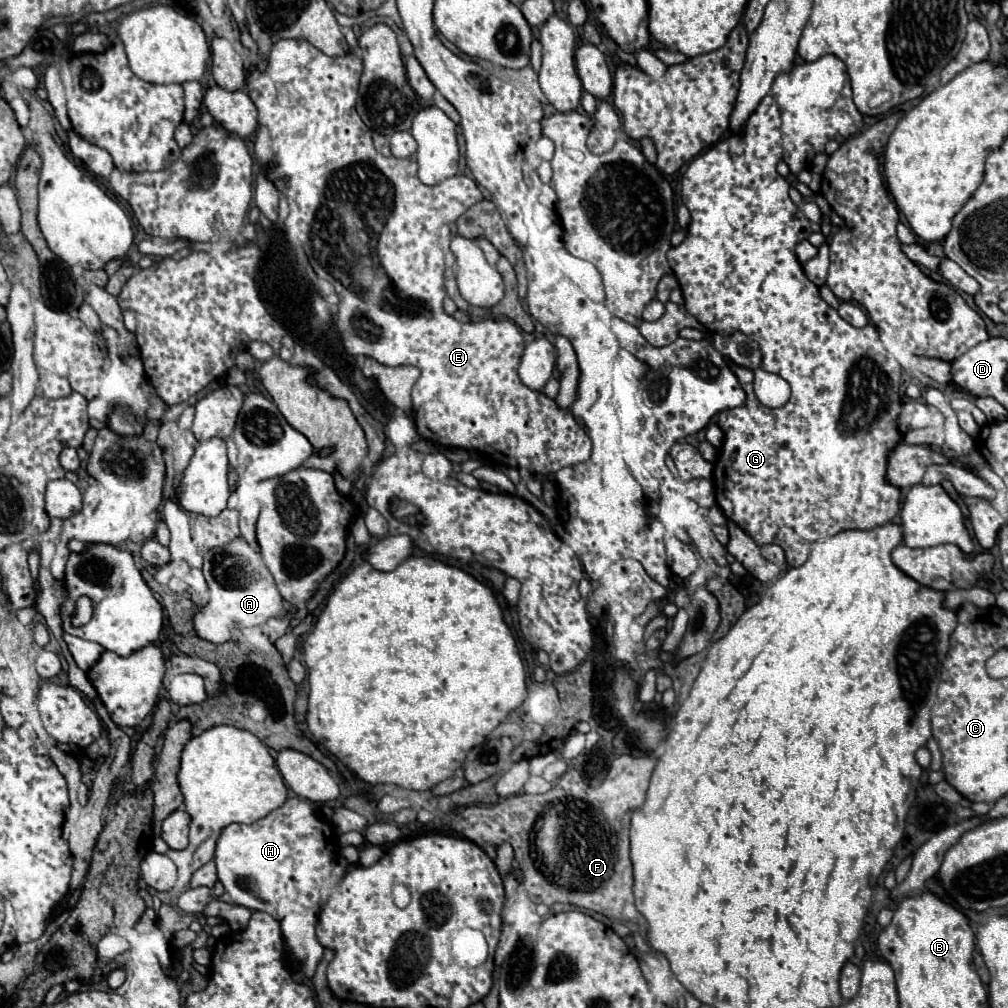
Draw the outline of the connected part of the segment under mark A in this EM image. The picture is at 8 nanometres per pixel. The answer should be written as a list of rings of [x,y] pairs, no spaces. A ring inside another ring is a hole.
[[[242,537],[204,553],[202,573],[210,589],[210,601],[194,615],[194,627],[198,635],[210,643],[226,643],[232,637],[234,627],[262,625],[268,619],[278,617],[284,607],[282,595],[278,593],[268,567]]]

